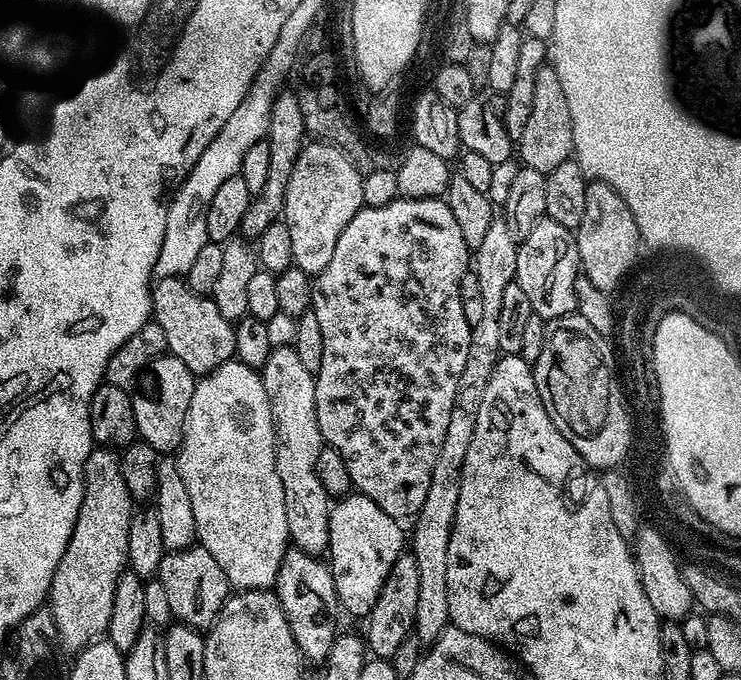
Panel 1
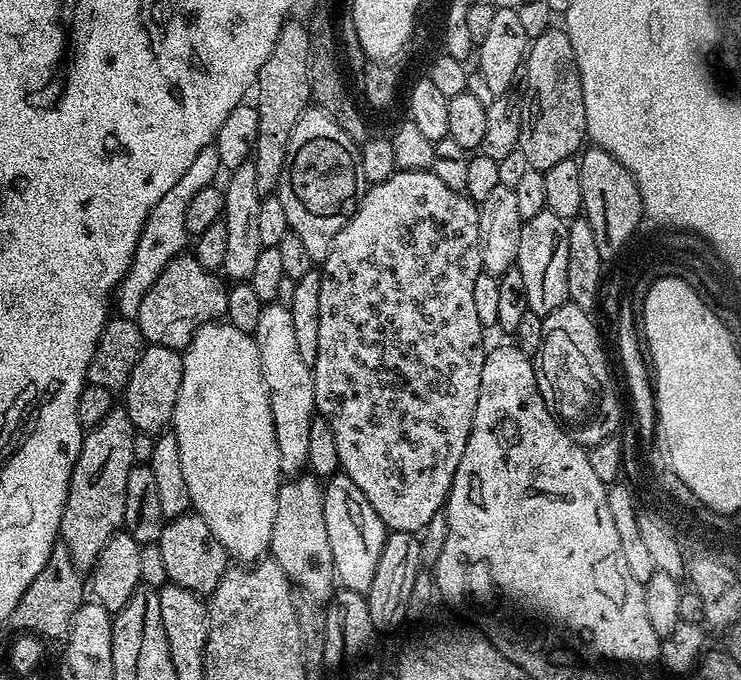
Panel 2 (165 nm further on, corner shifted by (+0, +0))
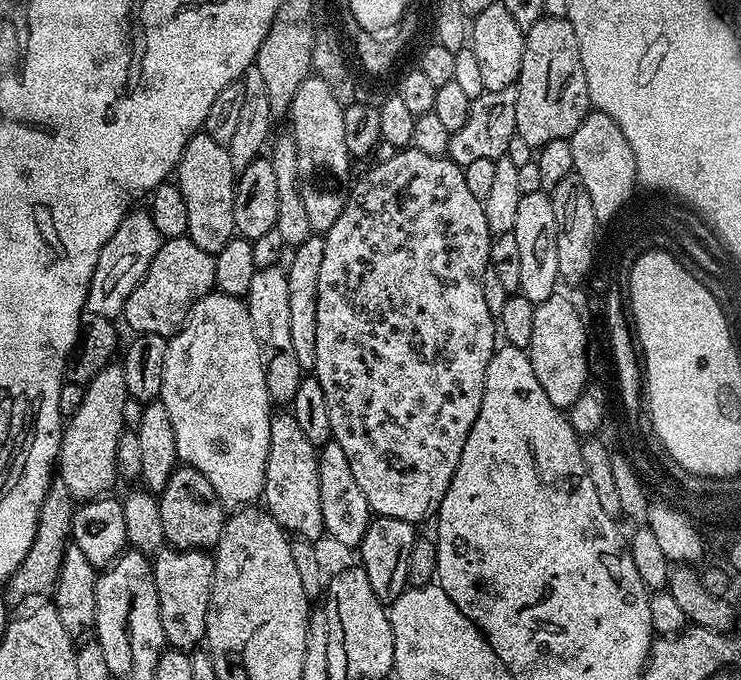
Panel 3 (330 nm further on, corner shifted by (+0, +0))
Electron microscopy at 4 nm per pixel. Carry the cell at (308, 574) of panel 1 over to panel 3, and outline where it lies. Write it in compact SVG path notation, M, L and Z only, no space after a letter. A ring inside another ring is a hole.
M291 411L281 412L284 413L273 415L270 422L270 450L266 458L262 504L285 532L316 542L319 536L325 535L322 494L318 494L318 448L310 442L310 438L306 438L306 434L302 434Z

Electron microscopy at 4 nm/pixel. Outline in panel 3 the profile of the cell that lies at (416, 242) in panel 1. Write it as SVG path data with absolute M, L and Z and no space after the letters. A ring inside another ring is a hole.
M411 146L403 150L393 151L391 155L392 157L389 160L384 160L381 164L374 165L365 176L357 175L355 177L348 194L346 206L342 210L342 214L338 214L338 222L334 222L334 226L330 226L330 230L323 233L322 271L318 273L318 350L316 351L314 375L318 378L318 382L322 382L322 390L326 393L326 406L330 410L332 439L336 440L338 446L342 446L342 450L346 453L346 458L350 461L350 471L354 473L354 478L357 480L362 494L366 494L366 502L368 503L369 509L376 516L402 518L406 522L410 522L413 526L416 526L419 525L419 520L424 520L427 516L428 519L435 517L436 513L440 510L442 498L446 494L446 490L458 470L458 458L462 458L462 446L466 446L466 438L474 426L474 418L478 418L478 410L482 406L486 366L490 362L492 353L498 347L498 324L494 319L494 314L490 310L490 306L486 306L486 294L482 294L482 278L490 266L488 255L490 254L493 235L492 231L486 226L486 214L484 213L483 203L478 198L474 198L474 194L470 194L470 189L466 186L464 169L460 165L442 156L422 154L417 148Z

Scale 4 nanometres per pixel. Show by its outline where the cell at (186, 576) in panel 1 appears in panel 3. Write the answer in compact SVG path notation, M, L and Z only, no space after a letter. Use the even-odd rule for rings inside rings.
M178 466L166 482L166 490L158 494L162 510L162 534L165 545L174 548L215 549L218 538L224 529L226 506L214 494L214 486L197 468Z

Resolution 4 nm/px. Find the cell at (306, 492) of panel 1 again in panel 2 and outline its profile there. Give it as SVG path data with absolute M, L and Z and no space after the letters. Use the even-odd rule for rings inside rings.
M265 303L262 315L258 317L254 339L260 351L262 374L274 418L274 434L278 438L280 471L285 477L291 478L303 473L308 463L310 426L316 412L312 365L302 362L302 354L298 354L294 318L290 318L290 310L286 305Z

